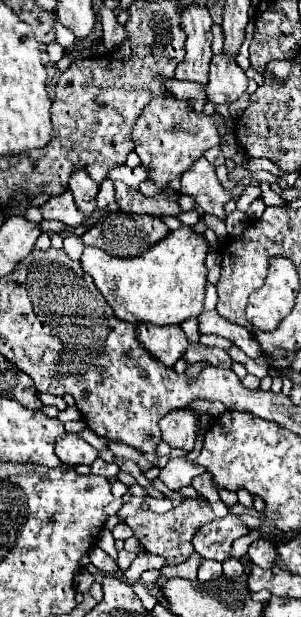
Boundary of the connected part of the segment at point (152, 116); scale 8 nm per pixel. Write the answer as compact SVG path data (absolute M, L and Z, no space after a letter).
M161 95L155 97L149 105L145 105L141 117L137 119L133 127L133 143L135 143L135 153L139 155L141 163L151 169L149 179L155 183L169 183L181 173L185 173L193 161L201 159L203 153L211 147L221 145L219 137L219 127L225 127L227 131L233 131L233 121L225 119L219 113L207 115L207 113L197 113L187 99L177 99L175 95Z

